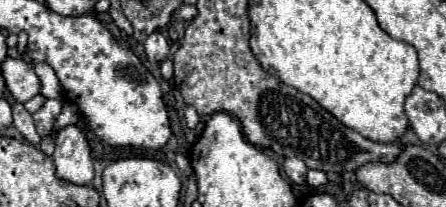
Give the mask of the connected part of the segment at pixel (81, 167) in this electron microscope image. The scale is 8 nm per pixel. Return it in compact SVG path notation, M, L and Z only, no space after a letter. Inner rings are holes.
M69 125L59 131L53 153L57 177L75 183L91 185L93 183L93 161L85 135L79 127Z

